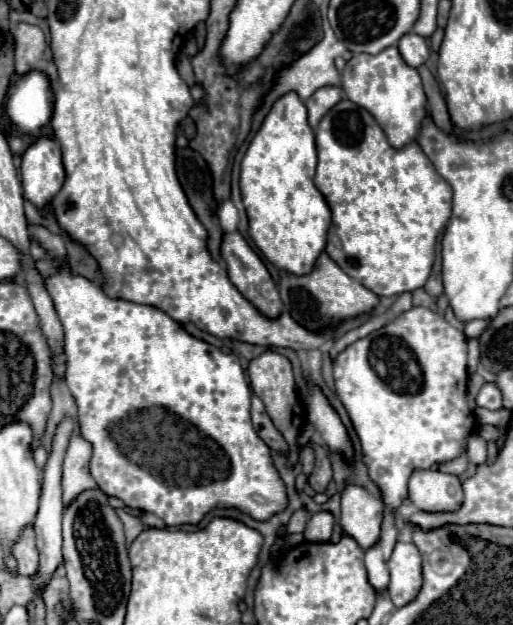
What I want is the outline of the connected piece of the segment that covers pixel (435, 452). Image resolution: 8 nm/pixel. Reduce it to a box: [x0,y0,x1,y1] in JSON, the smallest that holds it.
[334,307,478,591]

